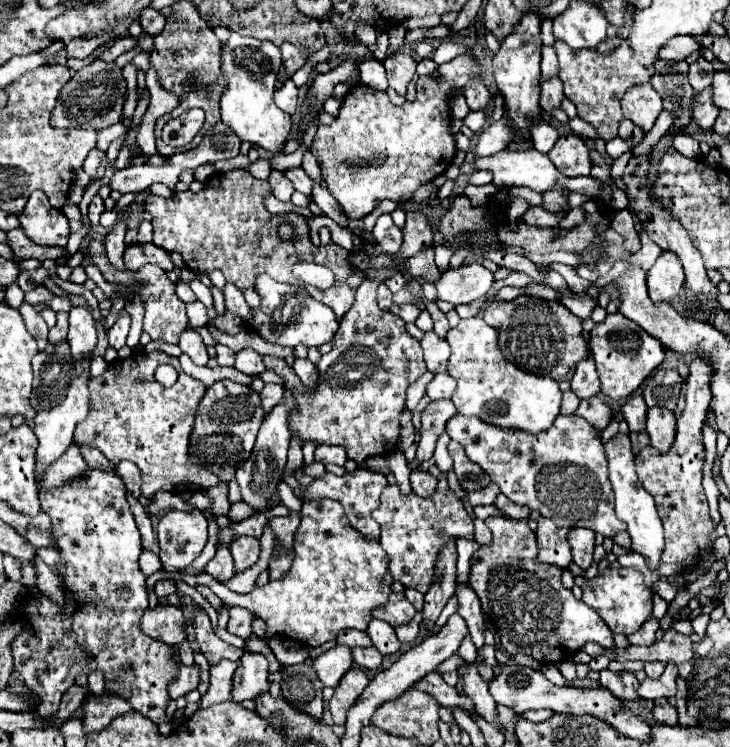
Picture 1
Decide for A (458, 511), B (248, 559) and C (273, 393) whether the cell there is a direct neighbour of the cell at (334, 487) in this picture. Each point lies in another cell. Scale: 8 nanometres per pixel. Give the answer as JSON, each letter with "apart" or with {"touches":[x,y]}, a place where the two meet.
{"A":{"touches":[374,510]},"B":"apart","C":"apart"}

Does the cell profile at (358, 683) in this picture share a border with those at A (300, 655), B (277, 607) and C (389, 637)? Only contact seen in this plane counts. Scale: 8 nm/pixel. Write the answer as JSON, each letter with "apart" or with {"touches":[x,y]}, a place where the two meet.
{"A":"apart","B":"apart","C":"apart"}

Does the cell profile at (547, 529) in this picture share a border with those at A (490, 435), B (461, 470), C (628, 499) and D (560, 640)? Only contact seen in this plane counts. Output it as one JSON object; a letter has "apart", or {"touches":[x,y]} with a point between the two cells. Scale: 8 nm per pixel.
{"A":{"touches":[554,522]},"B":"apart","C":"apart","D":{"touches":[543,561]}}

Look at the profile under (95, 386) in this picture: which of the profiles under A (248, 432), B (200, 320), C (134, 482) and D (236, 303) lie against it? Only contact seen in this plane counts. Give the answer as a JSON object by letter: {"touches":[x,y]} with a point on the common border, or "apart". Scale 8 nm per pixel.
{"A":{"touches":[188,443]},"B":"apart","C":{"touches":[139,470]},"D":"apart"}

